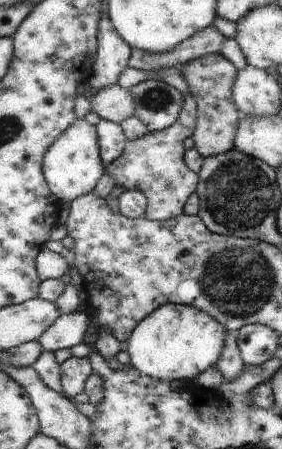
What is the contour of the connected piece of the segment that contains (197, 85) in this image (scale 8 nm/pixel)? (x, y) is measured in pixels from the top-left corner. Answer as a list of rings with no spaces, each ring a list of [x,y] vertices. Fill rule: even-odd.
[[[220,53],[204,55],[183,65],[181,73],[189,87],[189,93],[196,99],[198,107],[197,126],[193,133],[194,147],[205,159],[228,153],[233,146],[234,129],[239,111],[232,103],[231,89],[236,77],[236,68]]]

